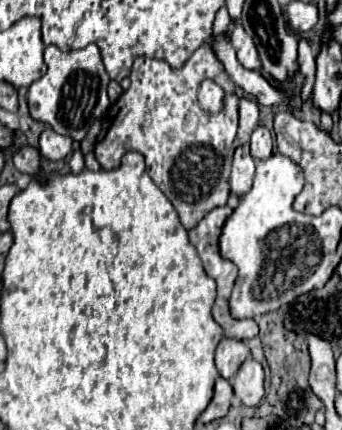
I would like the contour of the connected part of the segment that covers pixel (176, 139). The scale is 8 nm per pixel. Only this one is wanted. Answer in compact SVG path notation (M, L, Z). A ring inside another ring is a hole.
M202 44L180 68L172 68L164 60L156 58L138 58L132 66L130 74L130 88L108 108L108 114L102 124L102 132L96 138L96 160L102 164L102 168L116 168L120 164L122 154L134 150L140 152L146 158L146 168L154 184L166 194L166 198L172 202L172 206L180 214L180 222L186 230L192 230L198 226L198 222L214 208L224 206L230 194L230 164L234 154L234 138L238 129L238 98L234 94L234 84L220 68L220 62L216 56L212 56L212 48L208 44ZM202 80L214 80L222 86L226 94L226 106L218 114L208 114L198 106L198 88Z

